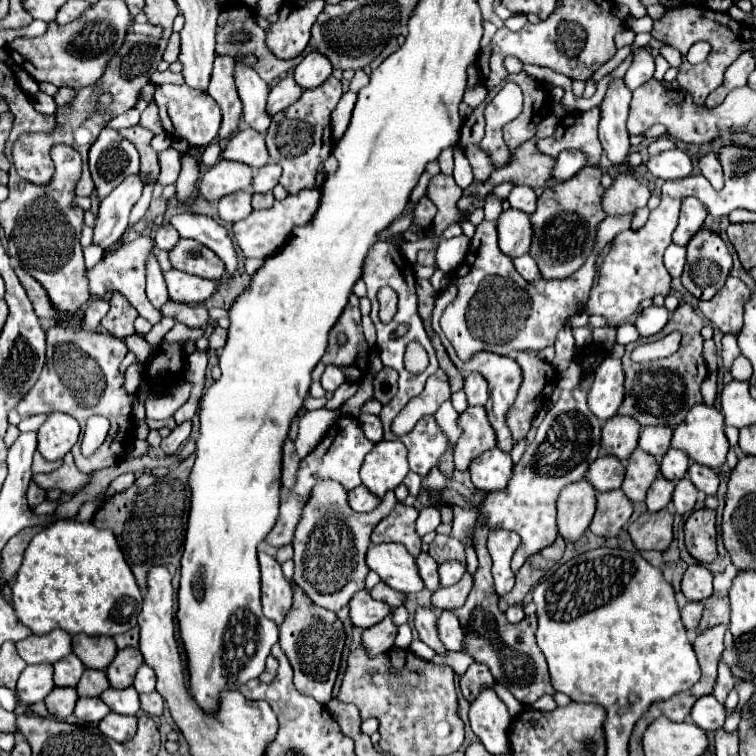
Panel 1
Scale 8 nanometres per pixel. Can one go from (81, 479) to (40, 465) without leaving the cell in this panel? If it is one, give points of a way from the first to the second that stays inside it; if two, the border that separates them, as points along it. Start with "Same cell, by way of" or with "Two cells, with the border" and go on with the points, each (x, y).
Two cells, with the border (33, 475), (53, 472), (55, 469), (58, 469), (60, 468), (60, 466), (62, 466), (63, 459)

